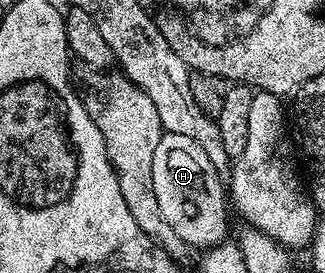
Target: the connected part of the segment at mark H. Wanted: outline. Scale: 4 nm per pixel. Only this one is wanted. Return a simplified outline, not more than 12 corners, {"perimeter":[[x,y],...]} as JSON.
{"perimeter":[[165,133],[158,211],[200,251],[228,233],[226,185],[206,151]]}

